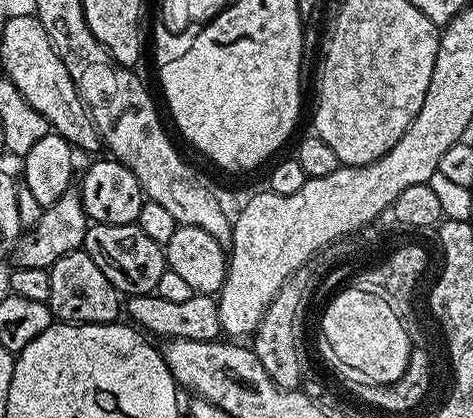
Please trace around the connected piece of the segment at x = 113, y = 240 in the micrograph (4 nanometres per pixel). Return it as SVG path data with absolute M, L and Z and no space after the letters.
M94 224L85 231L83 250L107 274L107 282L126 297L148 296L156 289L159 278L167 271L165 249L151 242L138 224Z

